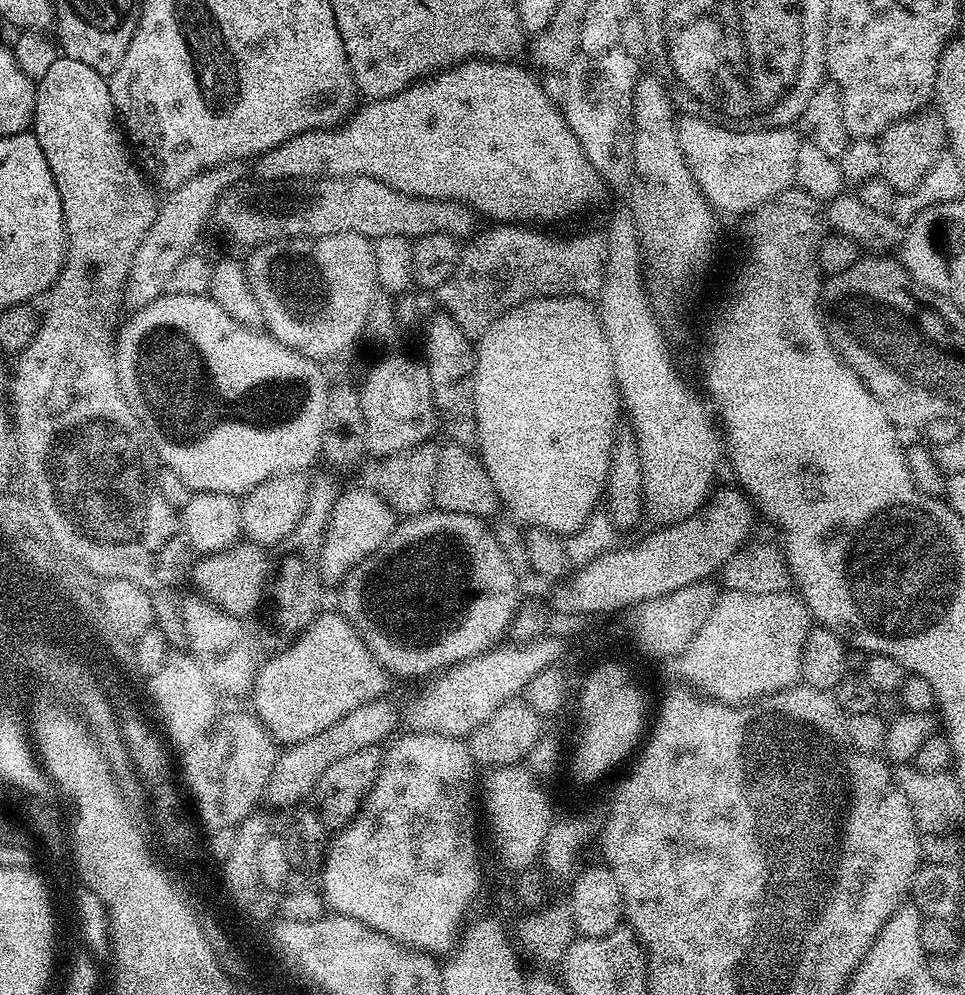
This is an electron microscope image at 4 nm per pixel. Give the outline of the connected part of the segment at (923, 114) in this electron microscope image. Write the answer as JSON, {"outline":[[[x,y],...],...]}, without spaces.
{"outline":[[[921,110],[891,124],[878,138],[878,143],[882,150],[880,175],[899,194],[914,190],[914,186],[918,186],[918,182],[922,182],[922,178],[930,174],[930,166],[934,166],[934,162],[945,155],[948,131],[939,111]]]}

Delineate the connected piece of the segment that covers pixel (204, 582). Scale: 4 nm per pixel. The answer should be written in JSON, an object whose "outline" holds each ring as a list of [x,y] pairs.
{"outline":[[[237,542],[231,548],[204,554],[192,568],[192,584],[197,593],[211,604],[216,604],[232,616],[247,618],[260,600],[265,599],[266,585],[270,580],[270,556],[261,545]]]}

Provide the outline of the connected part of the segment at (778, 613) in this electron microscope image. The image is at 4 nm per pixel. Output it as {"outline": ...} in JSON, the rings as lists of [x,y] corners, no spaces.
{"outline":[[[725,591],[717,599],[706,622],[702,622],[698,634],[694,634],[690,646],[686,646],[686,650],[680,653],[678,663],[684,667],[684,676],[689,680],[685,681],[697,693],[707,696],[709,700],[718,700],[721,704],[747,704],[801,683],[802,646],[806,646],[806,634],[813,626],[808,607],[799,595],[791,591],[774,594]]]}

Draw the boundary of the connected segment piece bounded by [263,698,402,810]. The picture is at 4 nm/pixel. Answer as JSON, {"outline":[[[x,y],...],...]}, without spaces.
{"outline":[[[381,698],[366,702],[358,706],[358,710],[350,710],[346,718],[338,718],[338,722],[322,730],[322,734],[314,734],[314,738],[306,738],[297,744],[287,745],[277,755],[274,770],[270,770],[270,778],[264,787],[263,799],[269,800],[276,808],[291,809],[307,801],[304,799],[307,796],[309,799],[315,793],[322,774],[326,774],[326,769],[334,766],[334,762],[339,762],[341,758],[346,758],[358,750],[383,745],[393,735],[391,732],[395,730],[396,723],[399,725],[402,720],[401,709],[399,707],[396,709],[395,702],[388,699]]]}

